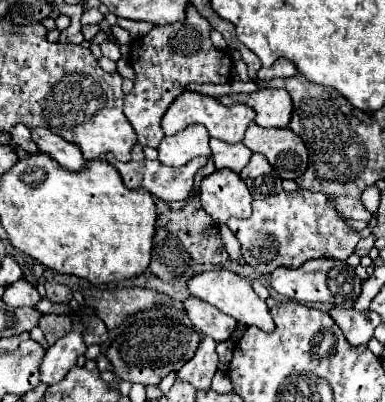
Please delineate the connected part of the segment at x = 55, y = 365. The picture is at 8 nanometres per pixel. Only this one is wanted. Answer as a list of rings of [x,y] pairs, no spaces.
[[[74,316],[72,318],[72,332],[60,340],[56,340],[56,344],[52,344],[42,362],[40,362],[40,382],[46,386],[58,384],[72,366],[76,366],[76,358],[82,356],[86,352],[86,344],[82,340],[82,330],[84,326],[80,324],[80,320]]]

